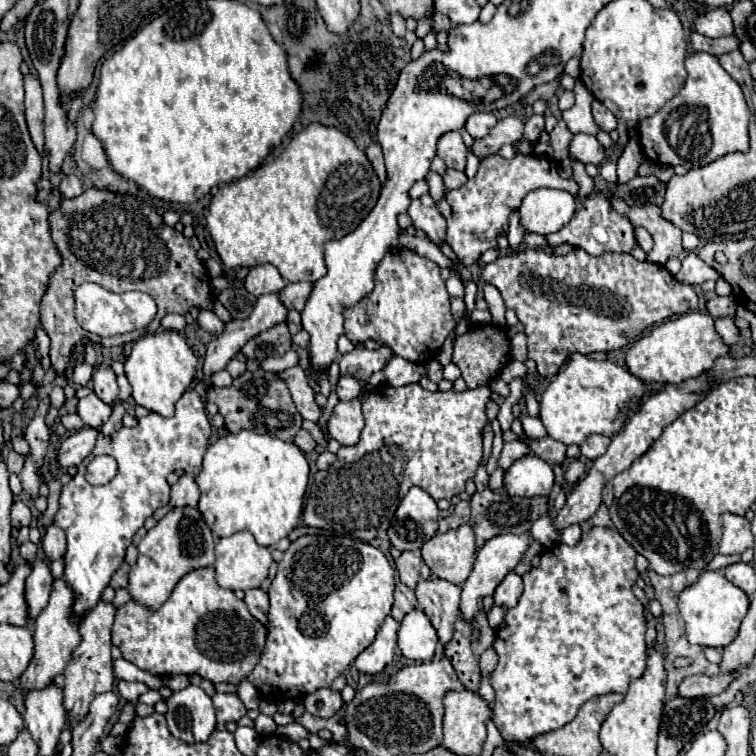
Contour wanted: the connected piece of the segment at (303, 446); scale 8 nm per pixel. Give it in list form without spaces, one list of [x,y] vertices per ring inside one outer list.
[[[304,428],[294,436],[294,444],[302,450],[302,452],[312,452],[314,448],[316,448],[316,442],[314,442],[314,438],[310,436],[310,432],[306,432]]]

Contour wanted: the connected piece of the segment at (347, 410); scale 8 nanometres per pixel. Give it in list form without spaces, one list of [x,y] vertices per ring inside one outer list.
[[[360,400],[338,402],[332,418],[328,422],[330,438],[338,440],[340,446],[354,446],[360,440],[360,432],[364,428],[364,416],[360,410]]]

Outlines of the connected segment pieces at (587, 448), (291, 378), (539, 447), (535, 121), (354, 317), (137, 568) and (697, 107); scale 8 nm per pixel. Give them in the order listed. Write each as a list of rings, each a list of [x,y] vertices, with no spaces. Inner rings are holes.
[[[592,434],[580,448],[582,448],[582,456],[588,460],[596,460],[598,456],[602,456],[606,452],[610,444],[610,438],[602,436],[602,434]]]
[[[296,364],[292,368],[286,368],[284,372],[278,372],[278,376],[288,384],[288,390],[292,394],[292,400],[294,400],[300,416],[306,418],[306,420],[318,422],[322,410],[314,402],[314,392],[312,392],[312,388],[310,388],[310,384],[306,380],[304,370]]]
[[[546,436],[542,440],[530,440],[528,446],[532,448],[532,452],[538,458],[548,462],[550,466],[554,466],[554,464],[564,466],[566,464],[566,446],[562,442],[558,442],[558,440],[552,440],[550,436]]]
[[[534,114],[534,116],[526,122],[526,126],[524,126],[522,142],[528,142],[528,144],[538,142],[542,130],[544,130],[544,116],[536,116],[536,114]]]
[[[396,250],[382,258],[376,268],[376,286],[356,306],[344,312],[346,336],[358,344],[376,340],[408,362],[426,364],[436,356],[456,322],[450,312],[450,296],[440,268],[414,250]]]
[[[176,508],[170,510],[138,544],[138,560],[130,568],[128,592],[136,604],[148,610],[160,608],[172,594],[178,580],[196,570],[214,564],[214,538],[198,508]]]
[[[696,52],[686,58],[686,86],[680,90],[678,96],[668,100],[662,110],[658,110],[654,116],[646,118],[640,122],[640,142],[644,146],[646,158],[654,162],[666,164],[666,166],[684,166],[684,168],[700,168],[706,166],[714,160],[718,160],[724,154],[730,152],[748,152],[748,120],[750,120],[750,110],[746,106],[744,94],[740,84],[720,66],[718,58],[706,52]]]

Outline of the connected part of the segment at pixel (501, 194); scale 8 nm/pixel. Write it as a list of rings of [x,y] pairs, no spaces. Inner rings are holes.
[[[518,154],[512,160],[502,156],[490,156],[480,162],[478,174],[468,180],[462,188],[450,190],[446,202],[452,206],[452,218],[448,218],[446,242],[452,246],[462,264],[470,266],[480,260],[480,256],[496,246],[500,234],[508,232],[508,216],[514,208],[520,208],[524,196],[538,188],[560,188],[570,194],[578,194],[578,184],[572,178],[562,178],[558,166],[552,160],[538,158],[534,154]]]

